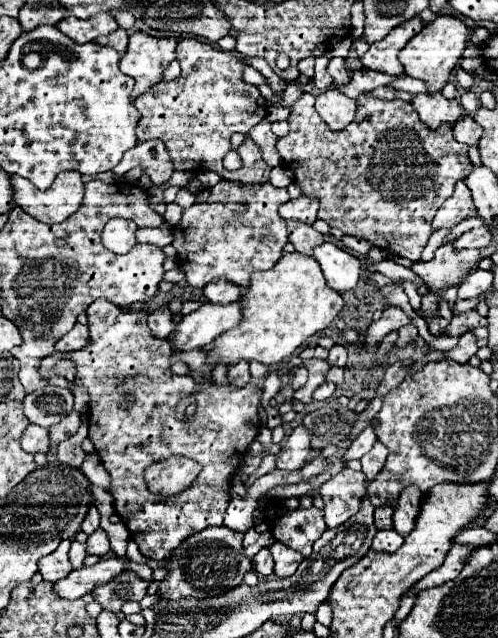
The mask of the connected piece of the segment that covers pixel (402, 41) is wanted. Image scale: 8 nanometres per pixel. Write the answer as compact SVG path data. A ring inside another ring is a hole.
M413 16L405 24L399 24L383 40L373 42L369 46L369 50L361 58L363 66L369 70L379 70L387 74L401 74L403 64L399 62L397 54L417 32L421 32L421 28L423 28L423 20L419 16Z

